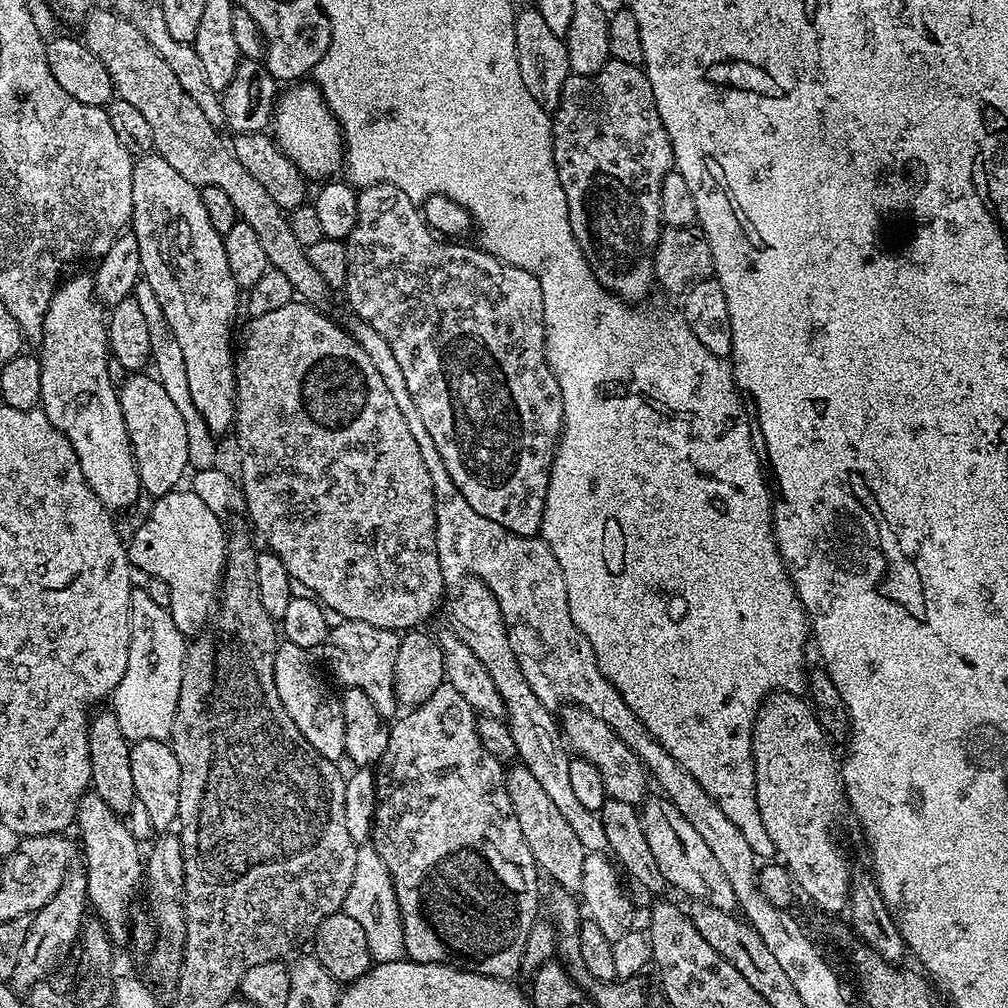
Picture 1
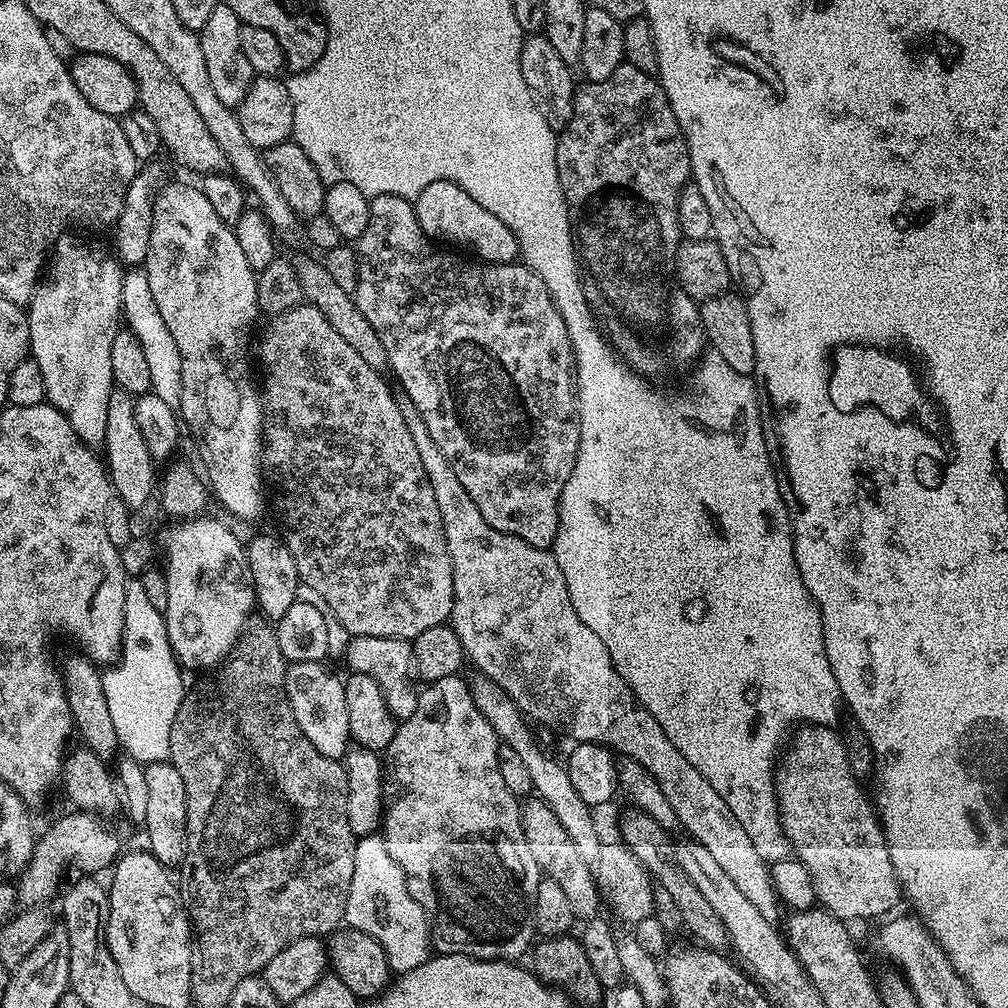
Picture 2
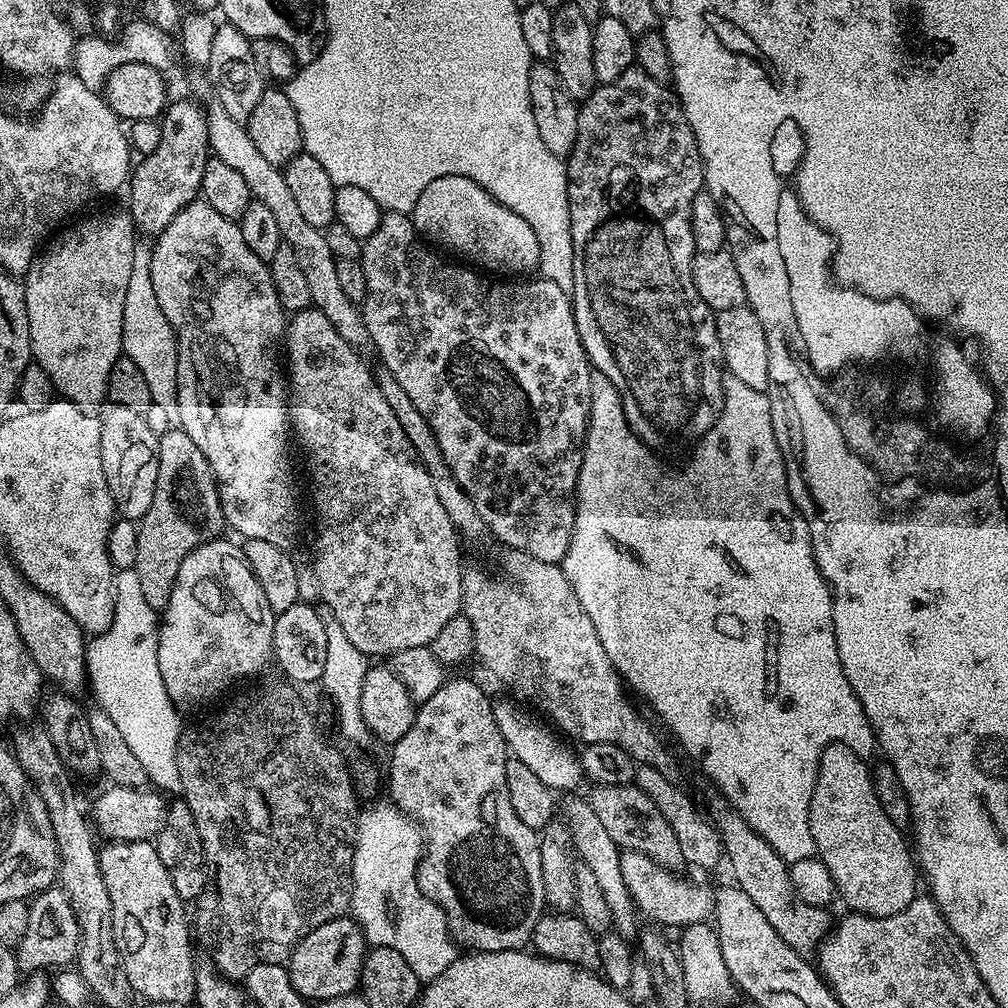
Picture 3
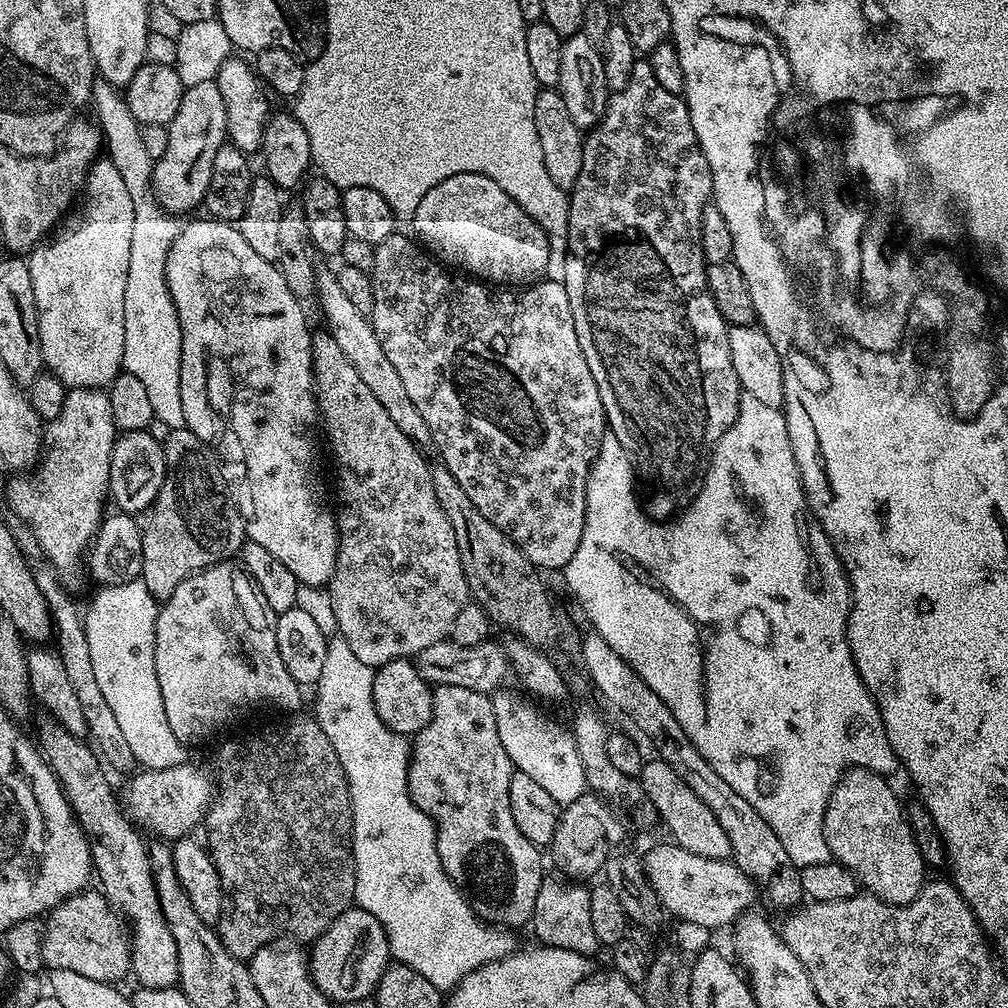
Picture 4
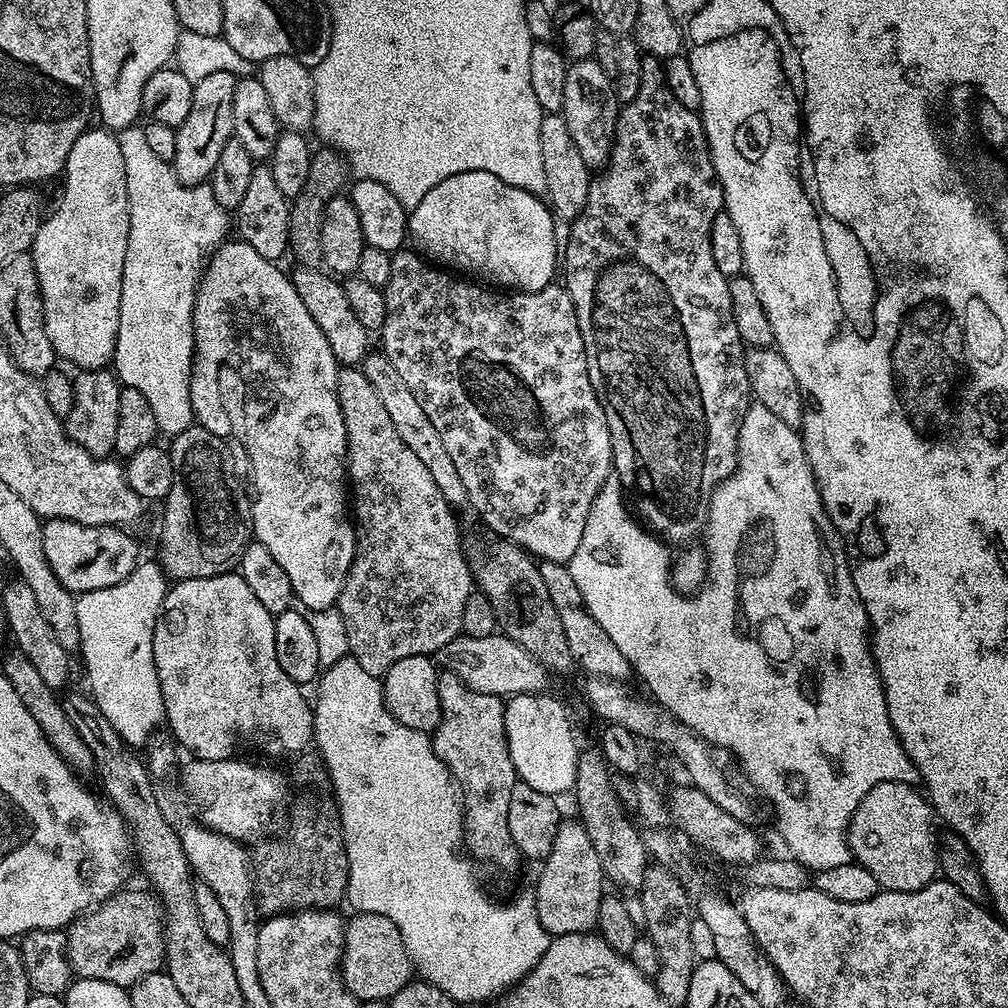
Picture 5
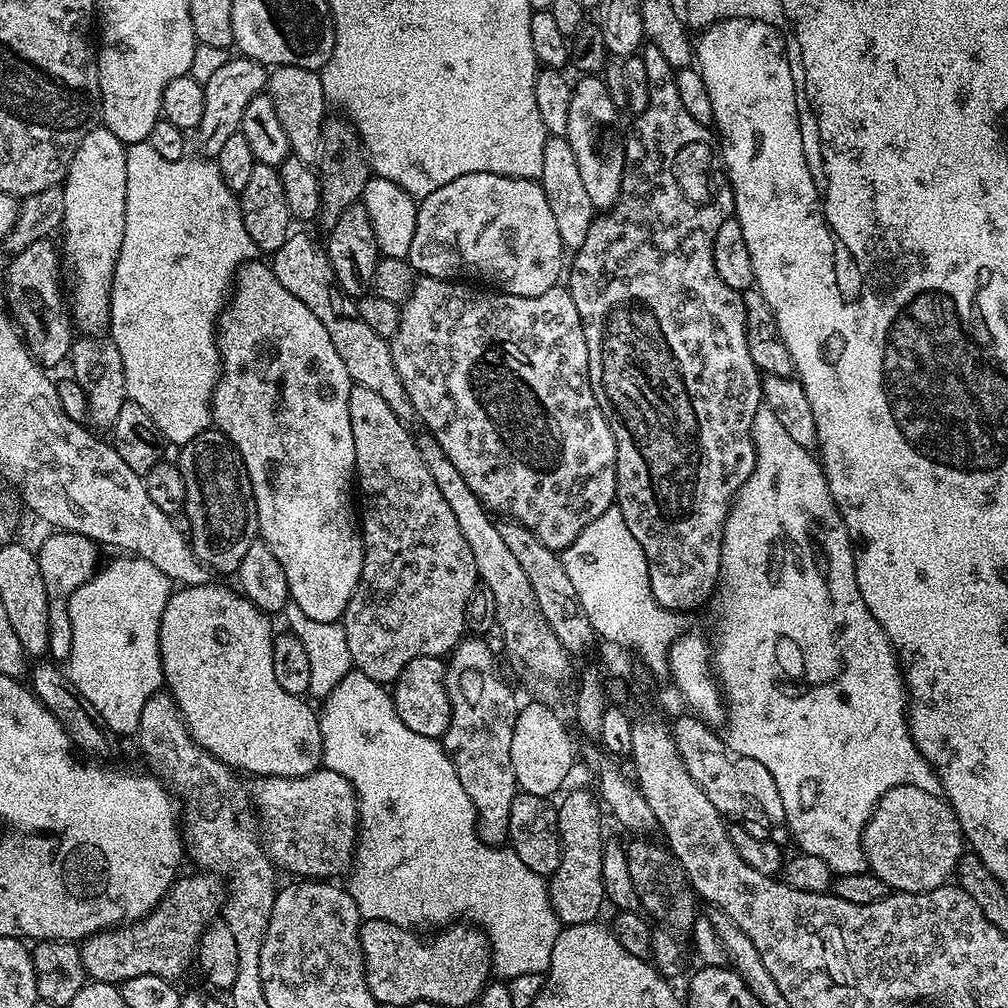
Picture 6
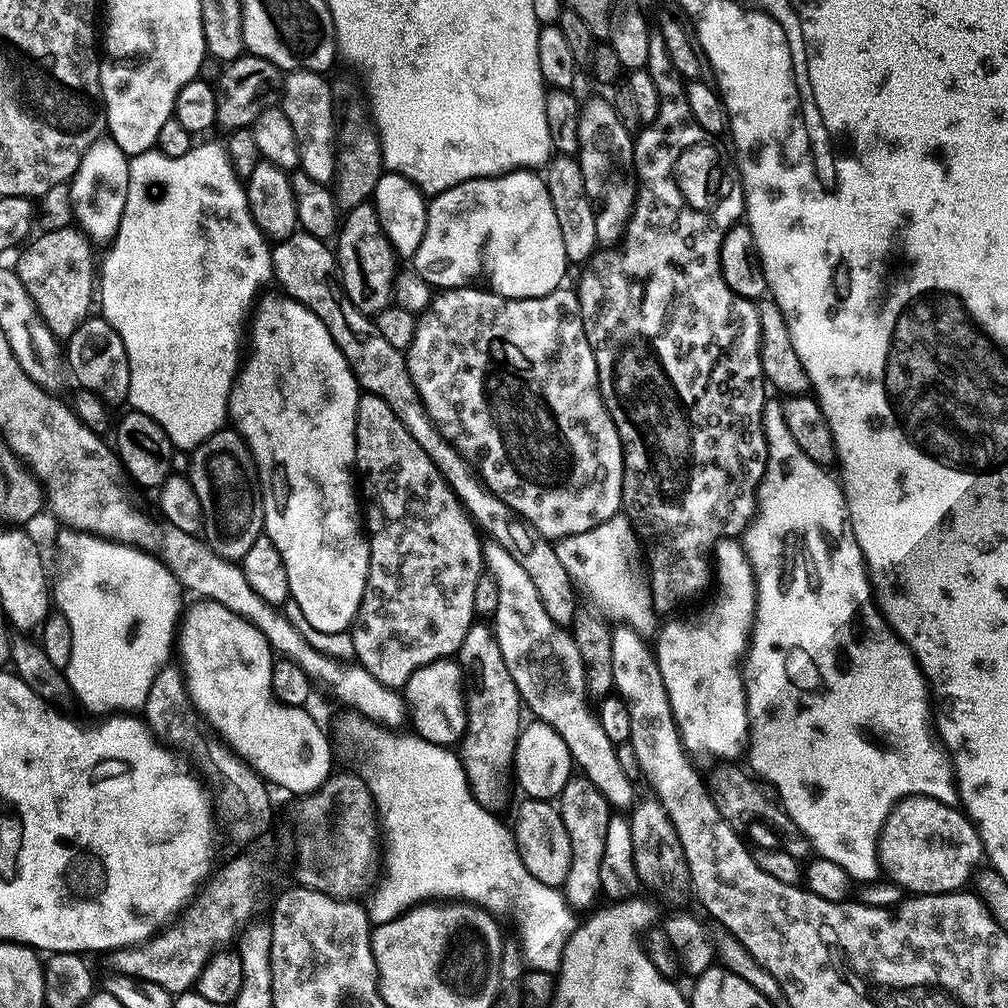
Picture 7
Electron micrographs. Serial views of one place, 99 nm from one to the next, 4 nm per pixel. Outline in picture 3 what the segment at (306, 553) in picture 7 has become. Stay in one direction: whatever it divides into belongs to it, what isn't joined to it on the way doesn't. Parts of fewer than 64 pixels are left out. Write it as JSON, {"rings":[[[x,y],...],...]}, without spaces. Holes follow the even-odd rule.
{"rings":[[[197,198],[188,204],[155,237],[151,245],[152,261],[150,262],[150,282],[154,286],[154,298],[158,298],[158,306],[162,306],[162,314],[166,314],[166,322],[176,331],[176,405],[178,414],[175,419],[178,427],[190,438],[202,454],[206,454],[206,462],[210,462],[210,470],[214,470],[220,486],[220,501],[224,507],[224,518],[229,529],[241,532],[244,540],[261,540],[270,542],[285,550],[291,549],[296,540],[296,476],[292,473],[292,464],[288,461],[288,440],[290,441],[290,421],[288,418],[288,396],[286,395],[286,372],[282,367],[282,341],[286,336],[286,313],[278,298],[278,290],[274,290],[271,267],[242,238],[242,230],[235,220],[222,218],[214,206],[210,206],[203,198]]]}

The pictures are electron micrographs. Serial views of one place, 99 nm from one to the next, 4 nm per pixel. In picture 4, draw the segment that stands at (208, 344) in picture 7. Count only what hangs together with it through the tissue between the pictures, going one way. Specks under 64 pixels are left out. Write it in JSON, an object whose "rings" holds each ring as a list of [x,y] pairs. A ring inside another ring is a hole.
{"rings":[[[97,79],[92,85],[92,98],[90,101],[91,107],[96,107],[95,119],[98,121],[98,127],[102,137],[103,147],[106,149],[107,159],[114,162],[114,166],[118,166],[118,170],[122,174],[122,182],[126,182],[126,191],[130,194],[130,202],[134,202],[134,231],[130,237],[130,270],[128,271],[128,277],[126,278],[126,294],[124,295],[124,325],[126,326],[126,334],[124,335],[124,362],[122,365],[123,371],[134,374],[134,378],[138,378],[138,382],[142,382],[142,387],[146,389],[146,394],[150,397],[150,406],[154,406],[154,414],[156,418],[166,422],[169,428],[182,428],[185,427],[184,415],[182,414],[182,390],[180,389],[180,351],[182,350],[182,334],[180,333],[180,323],[178,322],[178,310],[174,306],[174,302],[170,298],[170,290],[168,284],[164,280],[164,260],[168,257],[168,251],[170,250],[174,238],[182,227],[181,221],[175,215],[169,214],[156,203],[156,197],[152,194],[151,178],[152,178],[152,166],[154,161],[146,154],[146,146],[142,142],[142,134],[140,133],[140,123],[133,118],[128,109],[127,99],[121,98],[120,100],[116,96],[115,91],[110,90],[109,84],[106,81]]]}

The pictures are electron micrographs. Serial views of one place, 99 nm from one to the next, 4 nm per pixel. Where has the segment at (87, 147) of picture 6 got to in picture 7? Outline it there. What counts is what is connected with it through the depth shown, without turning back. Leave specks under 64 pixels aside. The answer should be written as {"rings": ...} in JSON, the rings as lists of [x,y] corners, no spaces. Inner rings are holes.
{"rings":[[[101,138],[94,142],[94,146],[90,146],[90,150],[86,150],[78,170],[72,176],[72,214],[75,223],[87,232],[93,241],[111,241],[118,230],[130,182],[129,159],[114,141],[110,138]]]}

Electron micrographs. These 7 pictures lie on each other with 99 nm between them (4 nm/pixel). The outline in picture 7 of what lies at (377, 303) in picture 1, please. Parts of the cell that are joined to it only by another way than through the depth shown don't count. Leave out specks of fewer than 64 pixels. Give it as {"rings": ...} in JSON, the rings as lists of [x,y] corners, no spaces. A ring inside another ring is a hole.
{"rings":[[[484,286],[445,288],[437,291],[432,297],[432,305],[419,313],[416,334],[406,350],[406,359],[410,378],[434,426],[468,459],[468,463],[476,469],[480,479],[489,490],[502,502],[506,502],[510,510],[523,516],[531,528],[536,528],[543,536],[555,542],[563,536],[590,532],[594,526],[606,522],[621,511],[620,499],[622,498],[622,474],[624,473],[622,442],[618,438],[618,430],[606,410],[600,393],[594,354],[590,350],[590,342],[582,326],[580,297],[573,289],[571,292],[568,286],[561,286],[545,296],[522,298],[521,300],[511,300],[500,296]]]}

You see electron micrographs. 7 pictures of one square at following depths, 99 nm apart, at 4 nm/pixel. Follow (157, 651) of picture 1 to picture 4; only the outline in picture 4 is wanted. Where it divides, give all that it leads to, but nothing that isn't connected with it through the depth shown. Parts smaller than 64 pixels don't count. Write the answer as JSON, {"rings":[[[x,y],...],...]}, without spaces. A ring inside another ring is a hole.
{"rings":[[[137,578],[134,580],[124,580],[123,582],[112,582],[104,588],[92,600],[92,605],[86,608],[84,616],[84,629],[86,630],[86,642],[90,642],[90,659],[94,665],[94,674],[98,678],[98,687],[102,690],[103,697],[106,698],[107,705],[111,707],[112,713],[115,715],[116,721],[119,723],[119,729],[122,730],[123,736],[127,739],[127,744],[131,747],[131,753],[134,754],[137,765],[140,766],[171,766],[174,764],[185,763],[186,745],[174,738],[174,730],[170,730],[170,722],[166,722],[166,706],[162,706],[162,690],[158,690],[158,674],[154,670],[154,642],[158,625],[156,625],[156,608],[158,601],[152,597],[150,590],[146,590],[143,580]]]}

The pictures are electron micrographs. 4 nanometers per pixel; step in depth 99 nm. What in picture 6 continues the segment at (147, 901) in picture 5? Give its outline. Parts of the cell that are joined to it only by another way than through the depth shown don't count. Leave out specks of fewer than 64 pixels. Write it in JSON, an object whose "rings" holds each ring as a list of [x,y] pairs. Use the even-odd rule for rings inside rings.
{"rings":[[[205,871],[196,875],[200,876],[181,875],[169,888],[168,895],[162,897],[156,909],[143,920],[133,920],[123,926],[106,928],[83,941],[79,949],[87,979],[97,984],[117,986],[130,978],[142,978],[143,976],[157,976],[163,980],[179,981],[178,978],[187,970],[188,963],[190,965],[193,963],[196,948],[200,945],[206,926],[221,915],[226,899],[226,888],[221,877]]]}

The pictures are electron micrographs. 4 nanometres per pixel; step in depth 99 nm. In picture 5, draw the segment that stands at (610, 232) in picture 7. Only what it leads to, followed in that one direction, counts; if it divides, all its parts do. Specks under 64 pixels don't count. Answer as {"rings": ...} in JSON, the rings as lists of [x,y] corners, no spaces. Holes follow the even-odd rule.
{"rings":[[[593,58],[571,61],[567,67],[564,121],[570,129],[570,138],[574,138],[574,146],[578,146],[578,154],[582,154],[582,162],[586,162],[589,170],[603,169],[616,142],[616,119],[620,117],[622,107],[616,98],[614,80]]]}

